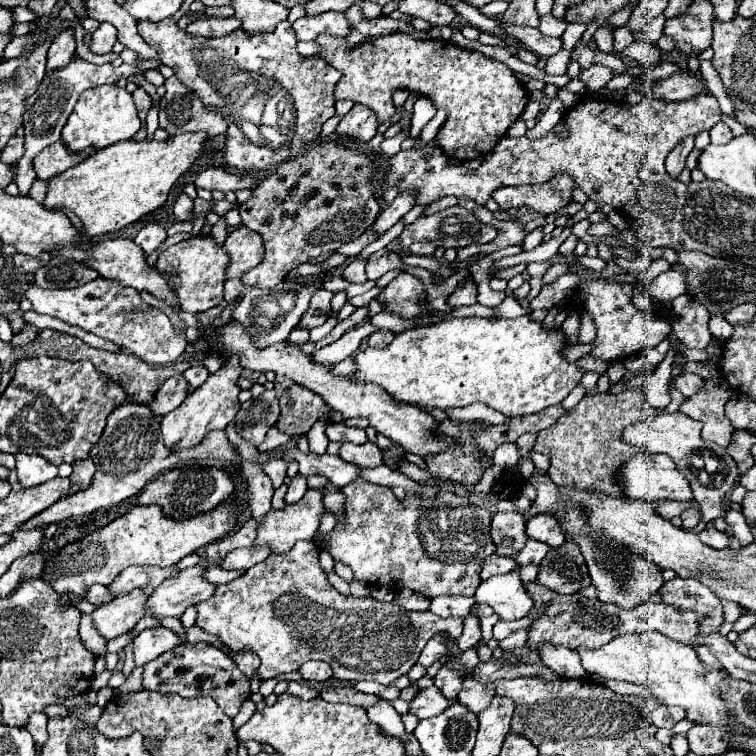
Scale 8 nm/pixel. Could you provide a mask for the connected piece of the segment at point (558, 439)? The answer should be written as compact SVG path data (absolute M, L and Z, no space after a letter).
M641 388L625 390L621 394L605 392L585 396L575 408L567 410L555 424L537 434L533 450L549 456L551 466L547 474L555 484L575 482L575 486L595 486L597 490L603 490L603 494L623 496L619 486L615 484L615 472L627 458L635 456L635 452L641 450L623 442L621 434L629 424L643 422L653 414L655 408L651 410Z

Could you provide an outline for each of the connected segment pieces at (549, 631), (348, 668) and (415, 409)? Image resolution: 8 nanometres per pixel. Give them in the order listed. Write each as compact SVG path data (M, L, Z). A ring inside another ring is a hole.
M525 582L525 590L529 594L529 598L535 602L533 610L529 612L529 616L537 614L541 608L545 608L543 614L535 616L535 620L531 622L529 628L529 640L527 640L527 648L539 652L541 646L545 642L553 644L553 646L565 646L569 650L577 650L577 648L589 648L595 650L597 646L605 646L607 642L611 642L613 638L617 638L619 634L629 634L629 632L661 632L667 634L669 638L675 638L677 642L683 642L687 646L695 644L697 638L697 620L695 614L687 612L679 612L673 606L667 604L653 604L653 602L643 602L637 608L631 610L623 610L615 604L603 604L599 600L587 600L583 598L579 592L575 594L557 594L537 582Z
M297 542L285 554L273 554L267 560L251 566L243 576L229 584L215 588L213 596L195 604L197 626L221 638L233 652L249 650L261 658L257 670L259 680L281 678L283 674L299 670L309 660L323 660L331 666L333 676L339 680L377 680L389 686L395 678L409 672L417 662L423 646L437 632L447 630L453 638L463 632L463 618L437 618L433 612L407 612L391 602L373 598L355 598L339 594L327 580L319 564L319 548L315 542Z
M239 322L221 328L219 336L221 336L221 342L225 344L227 354L239 354L243 368L257 370L257 372L269 372L271 370L275 374L291 378L299 386L307 386L309 390L319 394L333 410L341 412L343 418L367 418L369 424L379 434L397 442L406 451L427 458L427 456L435 456L435 454L449 450L457 442L453 436L443 436L437 432L439 422L427 410L423 410L419 406L397 404L389 394L383 394L383 390L379 390L379 386L375 386L375 384L355 386L355 382L343 382L343 376L331 376L329 366L313 364L311 358L295 346L281 342L275 346L269 346L267 350L255 350L255 346L251 346L251 338L245 334L245 330L239 326Z

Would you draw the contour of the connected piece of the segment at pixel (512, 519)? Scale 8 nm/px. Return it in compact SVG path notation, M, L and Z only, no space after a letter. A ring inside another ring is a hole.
M497 512L491 522L491 538L497 546L497 556L515 558L527 542L525 518L519 512Z

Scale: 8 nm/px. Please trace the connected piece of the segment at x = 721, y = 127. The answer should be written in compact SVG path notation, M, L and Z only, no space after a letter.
M717 122L713 128L711 128L711 142L713 144L727 144L731 138L733 138L733 132L731 128L725 124L725 122Z

